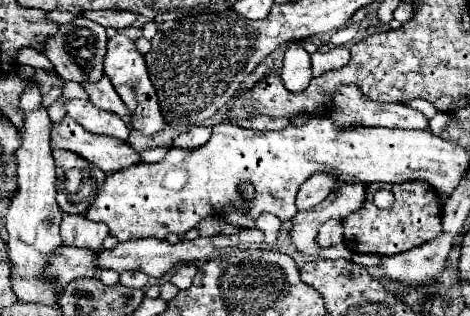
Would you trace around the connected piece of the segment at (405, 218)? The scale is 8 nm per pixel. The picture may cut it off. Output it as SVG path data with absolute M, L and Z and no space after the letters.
M406 181L406 183L398 183L398 185L388 185L386 189L394 193L394 203L388 209L378 209L372 201L374 193L378 189L384 189L382 183L370 183L368 191L366 191L366 203L362 209L358 209L354 215L348 215L342 225L344 225L344 243L352 253L376 253L376 255L396 255L414 247L424 245L426 241L438 237L442 233L442 207L438 205L438 197L434 187L430 187L424 181Z

